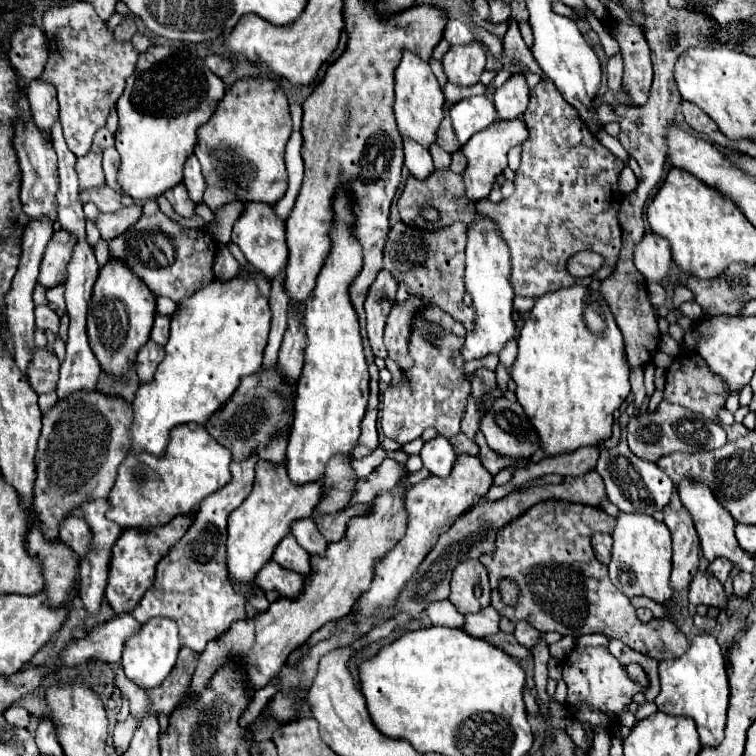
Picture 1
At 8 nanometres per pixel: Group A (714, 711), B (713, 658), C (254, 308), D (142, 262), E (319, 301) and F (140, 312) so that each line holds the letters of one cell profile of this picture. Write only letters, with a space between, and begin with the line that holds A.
A B
C
D
E
F

